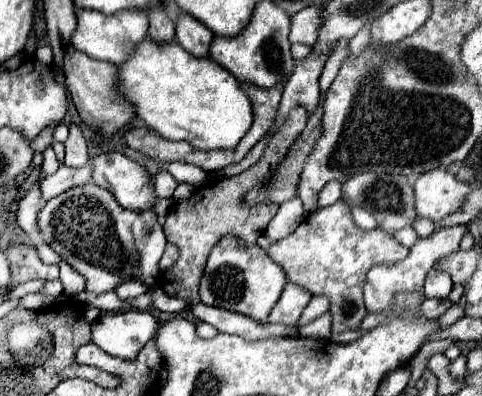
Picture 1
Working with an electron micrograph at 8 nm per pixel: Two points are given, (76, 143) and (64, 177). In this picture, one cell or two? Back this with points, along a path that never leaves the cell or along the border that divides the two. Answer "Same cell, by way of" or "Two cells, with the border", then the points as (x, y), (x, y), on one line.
Two cells, with the border (63, 165), (69, 166), (70, 168), (83, 168), (86, 164), (90, 163)

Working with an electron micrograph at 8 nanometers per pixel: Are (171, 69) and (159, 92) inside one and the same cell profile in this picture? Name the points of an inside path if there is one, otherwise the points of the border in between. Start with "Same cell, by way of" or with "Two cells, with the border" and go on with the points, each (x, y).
Same cell, by way of (163, 78)

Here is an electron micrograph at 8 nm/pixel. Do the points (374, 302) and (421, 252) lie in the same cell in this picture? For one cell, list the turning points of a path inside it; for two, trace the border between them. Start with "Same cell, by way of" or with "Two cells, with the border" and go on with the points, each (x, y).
Same cell, by way of (381, 289)

